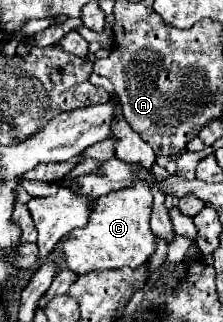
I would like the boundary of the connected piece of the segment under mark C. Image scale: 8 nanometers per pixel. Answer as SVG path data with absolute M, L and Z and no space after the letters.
M139 181L139 185L133 185L131 189L113 191L99 197L99 205L95 205L95 209L91 211L87 227L73 229L63 243L69 269L77 275L85 275L99 269L137 269L145 265L157 249L155 235L149 227L151 209L153 193L149 185L143 185L143 181Z

